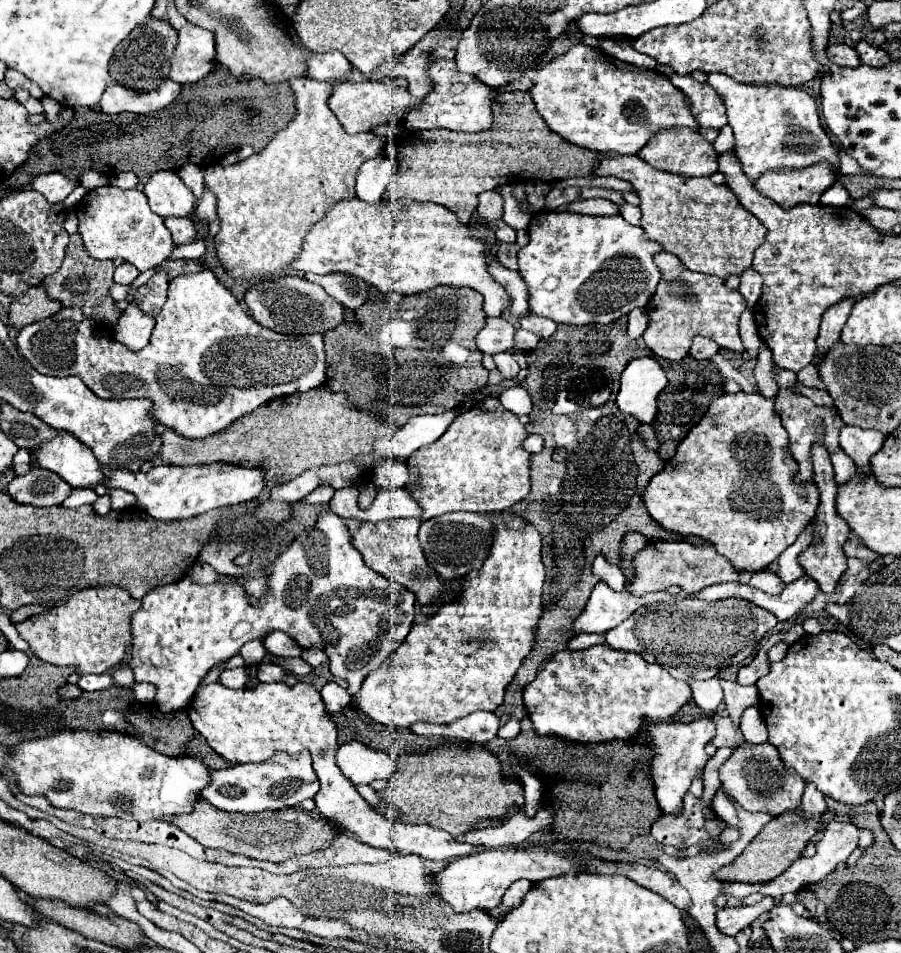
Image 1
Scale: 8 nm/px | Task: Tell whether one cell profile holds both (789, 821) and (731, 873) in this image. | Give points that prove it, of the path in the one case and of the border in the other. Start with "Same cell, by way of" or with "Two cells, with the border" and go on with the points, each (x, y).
Same cell, by way of (781, 835)

